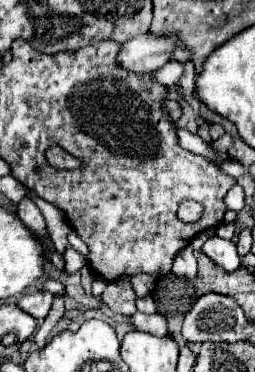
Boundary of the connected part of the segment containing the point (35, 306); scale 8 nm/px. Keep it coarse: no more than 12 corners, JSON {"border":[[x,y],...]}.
{"border":[[48,291],[24,295],[16,305],[44,319],[54,295]]}

